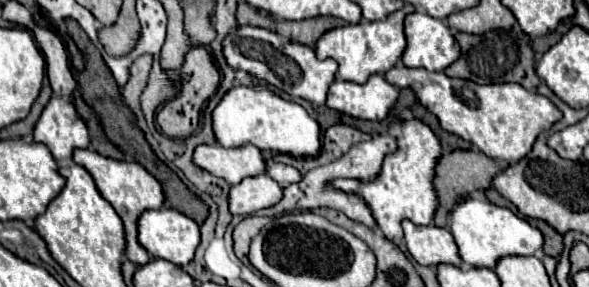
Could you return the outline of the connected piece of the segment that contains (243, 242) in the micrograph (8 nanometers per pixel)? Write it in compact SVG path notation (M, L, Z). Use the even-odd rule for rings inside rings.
M248 215L244 217L232 231L232 241L234 241L234 253L236 257L244 263L244 265L250 265L248 263L248 245L250 245L250 239L270 221L270 217L258 217L258 215Z

